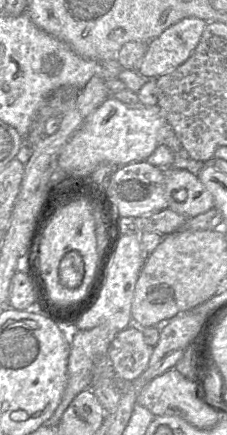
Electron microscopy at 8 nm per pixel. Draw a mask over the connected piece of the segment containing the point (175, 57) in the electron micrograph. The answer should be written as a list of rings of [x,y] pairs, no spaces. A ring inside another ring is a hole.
[[[188,17],[167,28],[148,43],[137,72],[144,79],[156,79],[182,65],[198,45],[206,24],[200,18]]]

